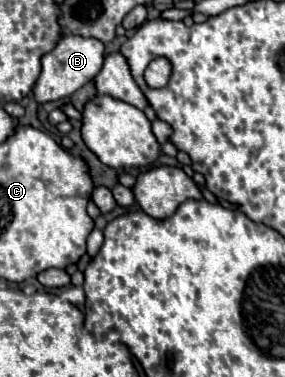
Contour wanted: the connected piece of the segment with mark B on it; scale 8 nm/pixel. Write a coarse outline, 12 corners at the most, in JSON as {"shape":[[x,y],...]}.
{"shape":[[62,35],[42,55],[36,103],[64,101],[92,81],[104,43]]}

